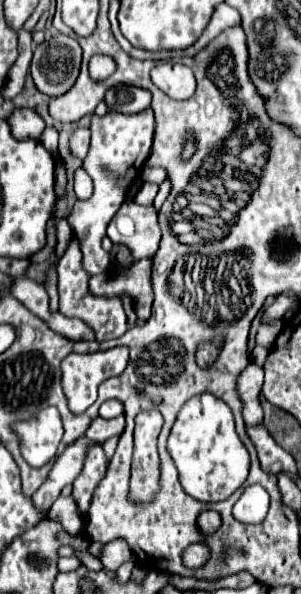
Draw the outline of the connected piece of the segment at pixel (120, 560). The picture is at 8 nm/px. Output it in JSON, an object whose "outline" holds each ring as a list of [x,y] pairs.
{"outline":[[[116,540],[116,542],[108,542],[108,544],[104,546],[100,560],[102,560],[102,564],[104,564],[106,570],[116,572],[124,562],[128,562],[128,560],[132,560],[132,558],[134,558],[134,554],[132,554],[132,550],[128,548],[128,544],[126,544],[124,540]]]}

